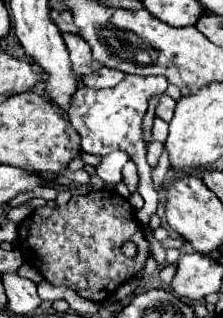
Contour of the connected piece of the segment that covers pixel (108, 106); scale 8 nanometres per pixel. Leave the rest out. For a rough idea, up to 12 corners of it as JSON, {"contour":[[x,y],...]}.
{"contour":[[126,76],[104,90],[78,88],[68,110],[82,150],[126,150],[138,166],[148,226],[156,214],[142,140],[146,96],[164,76]]}

